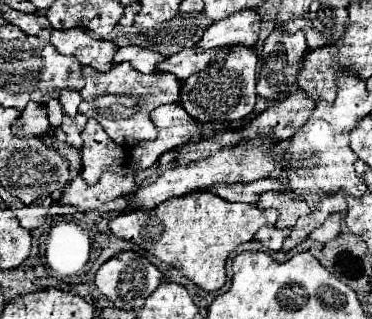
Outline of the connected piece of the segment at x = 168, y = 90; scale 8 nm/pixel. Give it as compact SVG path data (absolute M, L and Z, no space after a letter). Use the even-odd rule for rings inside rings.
M122 62L122 64L112 66L108 72L98 72L92 66L84 66L82 76L86 80L86 86L82 88L82 102L78 110L84 112L88 118L96 118L98 124L106 130L106 134L122 148L136 146L144 140L156 140L158 132L156 132L156 124L150 118L152 110L162 104L176 104L180 100L180 80L170 72L142 74L130 68L128 62ZM108 94L132 98L132 106L126 106L126 110L124 106L118 104L118 118L122 120L114 120L114 108L116 108L114 104L96 104L96 98L108 96Z

